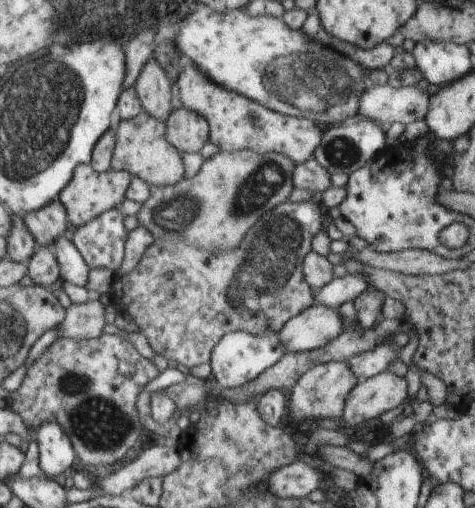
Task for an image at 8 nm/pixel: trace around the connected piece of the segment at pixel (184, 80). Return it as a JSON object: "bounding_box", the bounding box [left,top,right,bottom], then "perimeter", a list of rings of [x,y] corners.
{"bounding_box":[178,61,323,163],"perimeter":[[[184,61],[181,65],[178,83],[183,107],[195,111],[208,121],[212,128],[212,144],[222,151],[255,151],[257,155],[279,153],[293,159],[293,163],[306,163],[313,151],[323,142],[319,125],[313,121],[287,117],[275,113],[259,103],[239,95],[235,91],[209,81],[195,65]]]}

